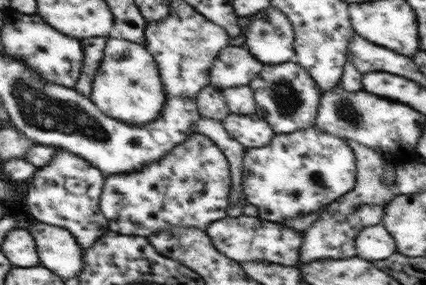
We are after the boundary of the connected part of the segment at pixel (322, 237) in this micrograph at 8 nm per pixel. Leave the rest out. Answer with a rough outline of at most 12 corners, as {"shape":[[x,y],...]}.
{"shape":[[348,141],[356,185],[304,233],[300,263],[357,255],[364,226],[382,223],[399,192],[387,162]]}

